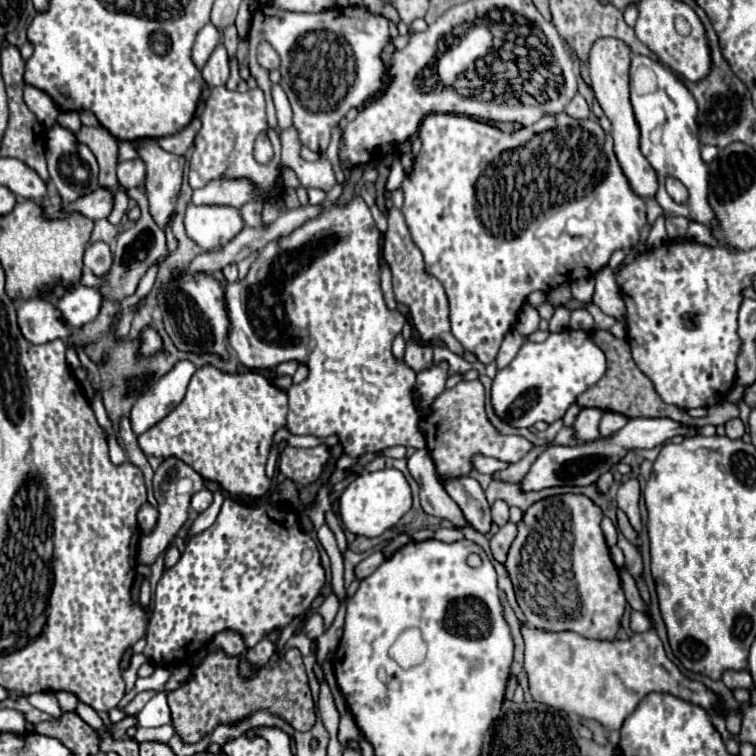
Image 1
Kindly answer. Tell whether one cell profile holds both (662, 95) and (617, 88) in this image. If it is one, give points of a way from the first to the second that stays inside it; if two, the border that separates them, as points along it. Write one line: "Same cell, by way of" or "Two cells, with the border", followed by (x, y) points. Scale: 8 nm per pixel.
Two cells, with the border (633, 54), (629, 70), (630, 99), (635, 120), (638, 122), (639, 127), (640, 149), (644, 157), (648, 159), (650, 165), (655, 169), (657, 175)

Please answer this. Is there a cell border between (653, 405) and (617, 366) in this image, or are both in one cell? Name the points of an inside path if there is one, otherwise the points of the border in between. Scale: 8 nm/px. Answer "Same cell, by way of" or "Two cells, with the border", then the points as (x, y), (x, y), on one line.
Same cell, by way of (635, 387)

